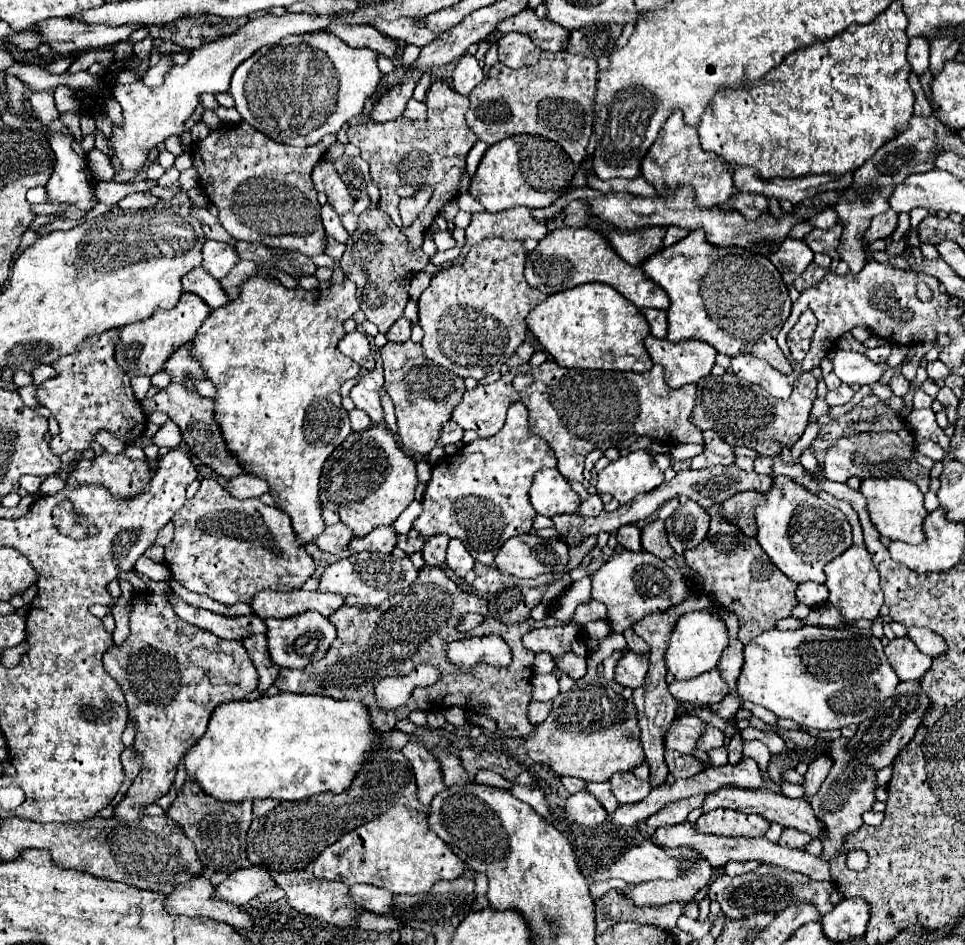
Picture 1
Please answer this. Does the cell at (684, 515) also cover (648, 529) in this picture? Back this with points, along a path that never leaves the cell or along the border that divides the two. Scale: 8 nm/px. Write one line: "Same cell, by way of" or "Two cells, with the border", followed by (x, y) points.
Two cells, with the border (664, 521), (668, 543), (669, 546), (673, 548), (673, 550), (675, 551), (675, 555)

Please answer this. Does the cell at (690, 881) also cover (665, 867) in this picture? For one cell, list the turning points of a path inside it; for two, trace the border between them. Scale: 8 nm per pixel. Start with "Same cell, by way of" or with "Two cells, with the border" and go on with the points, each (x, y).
Two cells, with the border (637, 884), (660, 879), (676, 880), (677, 878), (680, 878), (683, 874), (685, 874), (685, 872), (691, 871), (693, 869), (693, 866)

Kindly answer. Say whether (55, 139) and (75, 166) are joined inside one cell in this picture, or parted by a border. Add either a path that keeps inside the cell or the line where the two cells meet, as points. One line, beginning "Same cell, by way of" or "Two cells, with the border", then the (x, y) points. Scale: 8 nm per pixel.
Same cell, by way of (64, 153)

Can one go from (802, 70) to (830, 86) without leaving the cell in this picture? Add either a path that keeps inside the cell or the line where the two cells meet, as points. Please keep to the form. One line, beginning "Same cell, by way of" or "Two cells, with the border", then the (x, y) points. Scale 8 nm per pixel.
Same cell, by way of (813, 82)

